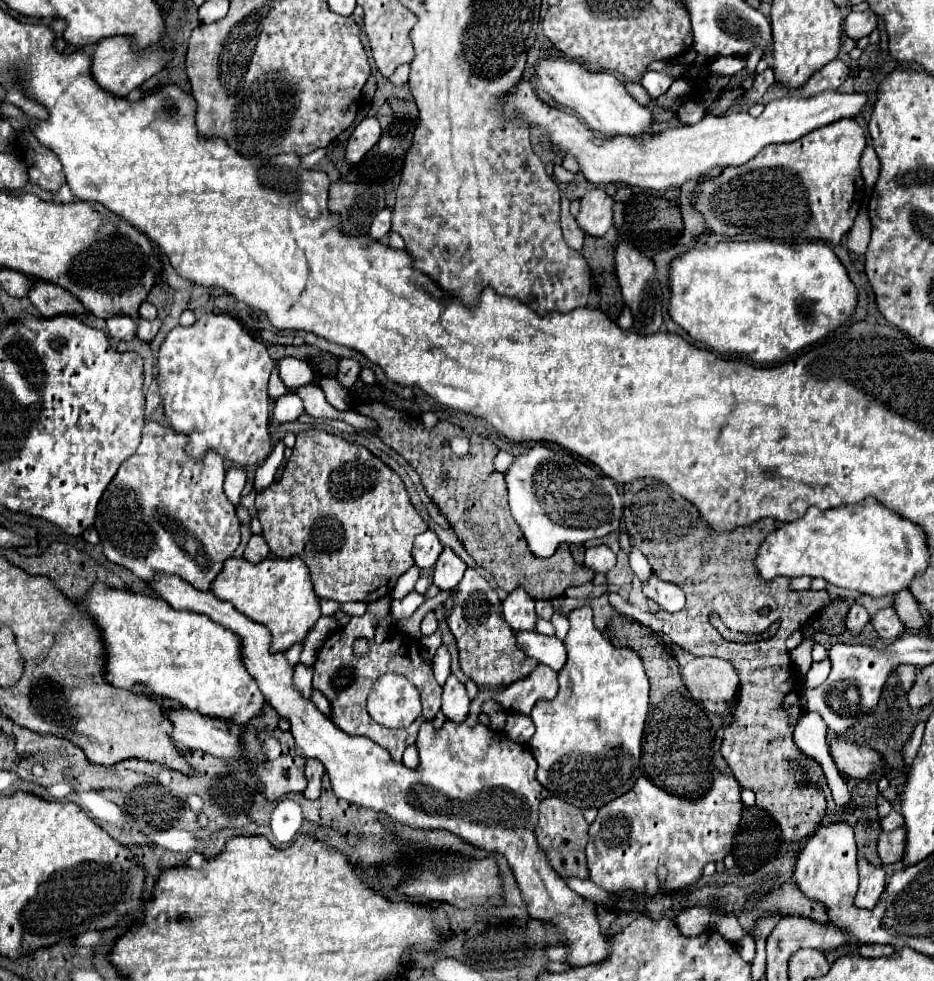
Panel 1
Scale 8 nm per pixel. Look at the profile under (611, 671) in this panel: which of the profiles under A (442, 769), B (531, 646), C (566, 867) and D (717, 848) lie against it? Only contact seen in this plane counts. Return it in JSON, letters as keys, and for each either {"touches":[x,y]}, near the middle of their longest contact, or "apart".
{"A":{"touches":[536,770]},"B":{"touches":[566,656]},"C":{"touches":[566,801]},"D":{"touches":[623,793]}}

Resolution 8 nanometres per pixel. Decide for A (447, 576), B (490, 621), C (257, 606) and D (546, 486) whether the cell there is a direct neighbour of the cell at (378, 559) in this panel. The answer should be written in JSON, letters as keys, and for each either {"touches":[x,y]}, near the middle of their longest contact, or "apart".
{"A":"apart","B":"apart","C":{"touches":[308,572]},"D":"apart"}

